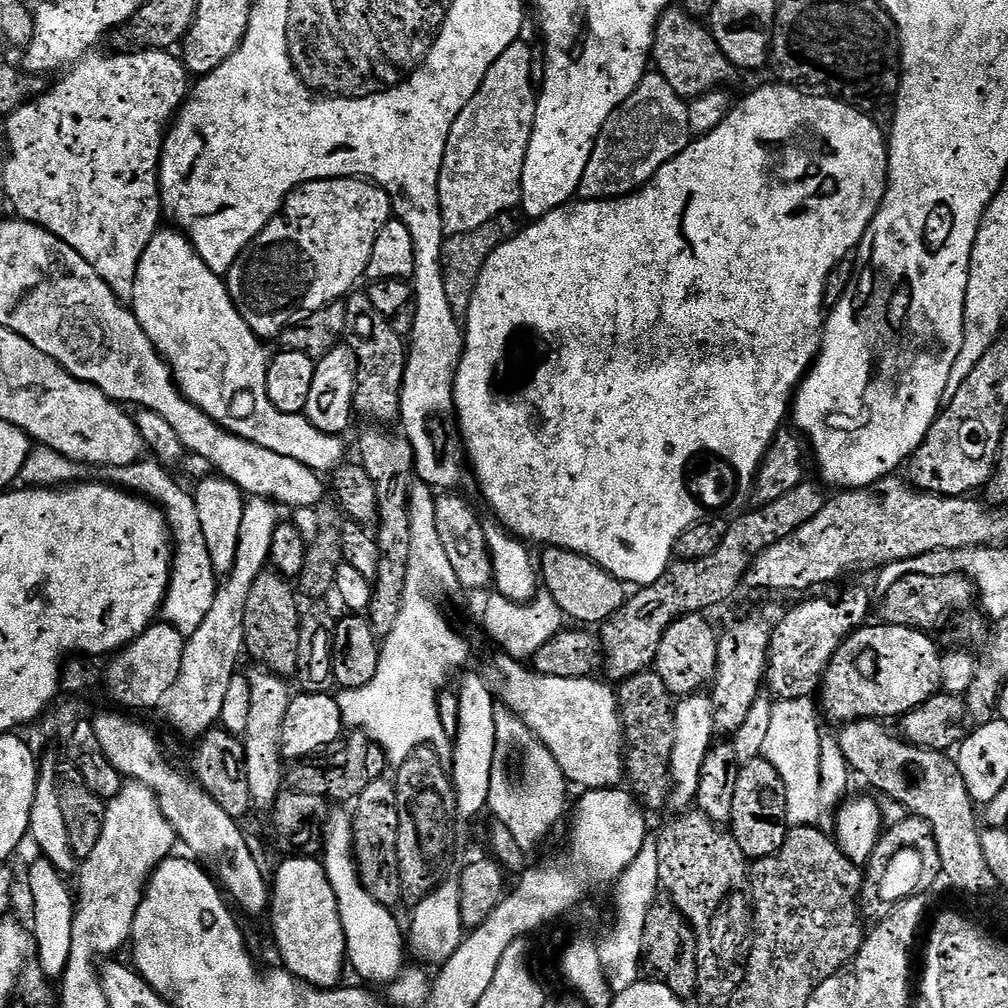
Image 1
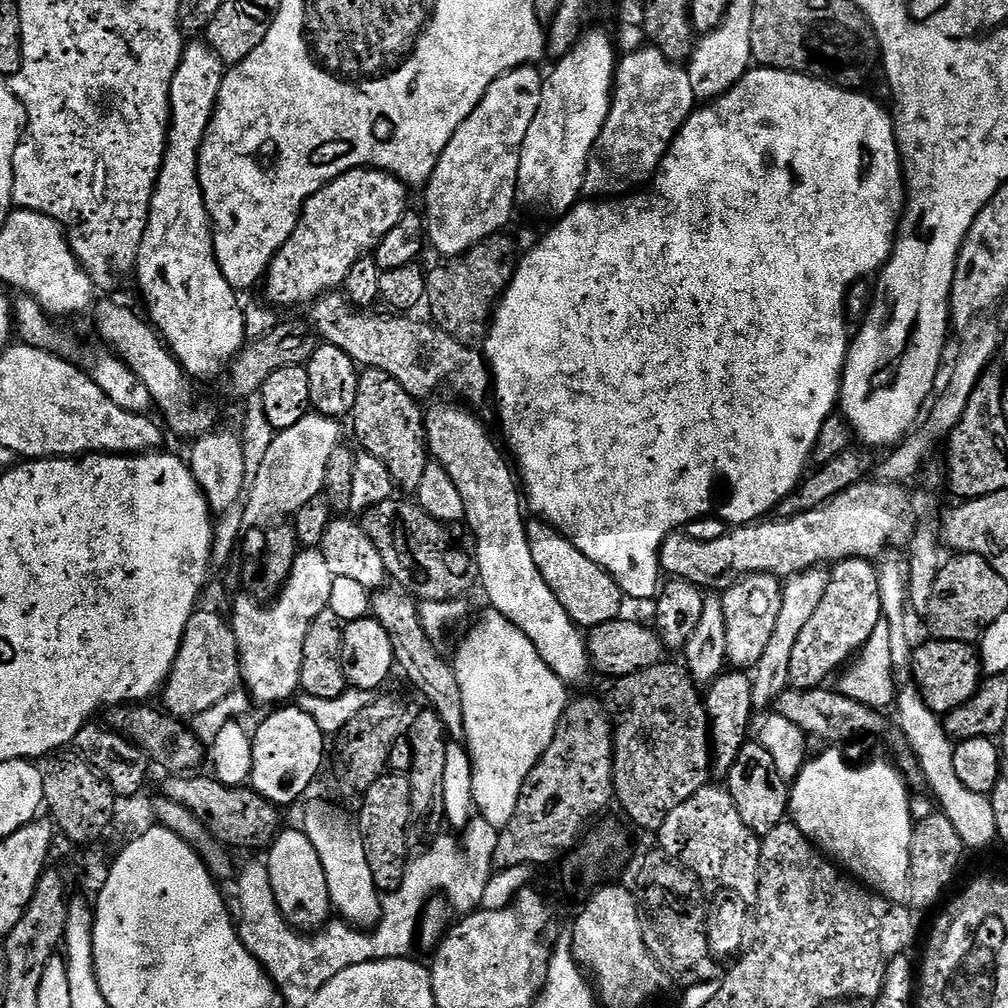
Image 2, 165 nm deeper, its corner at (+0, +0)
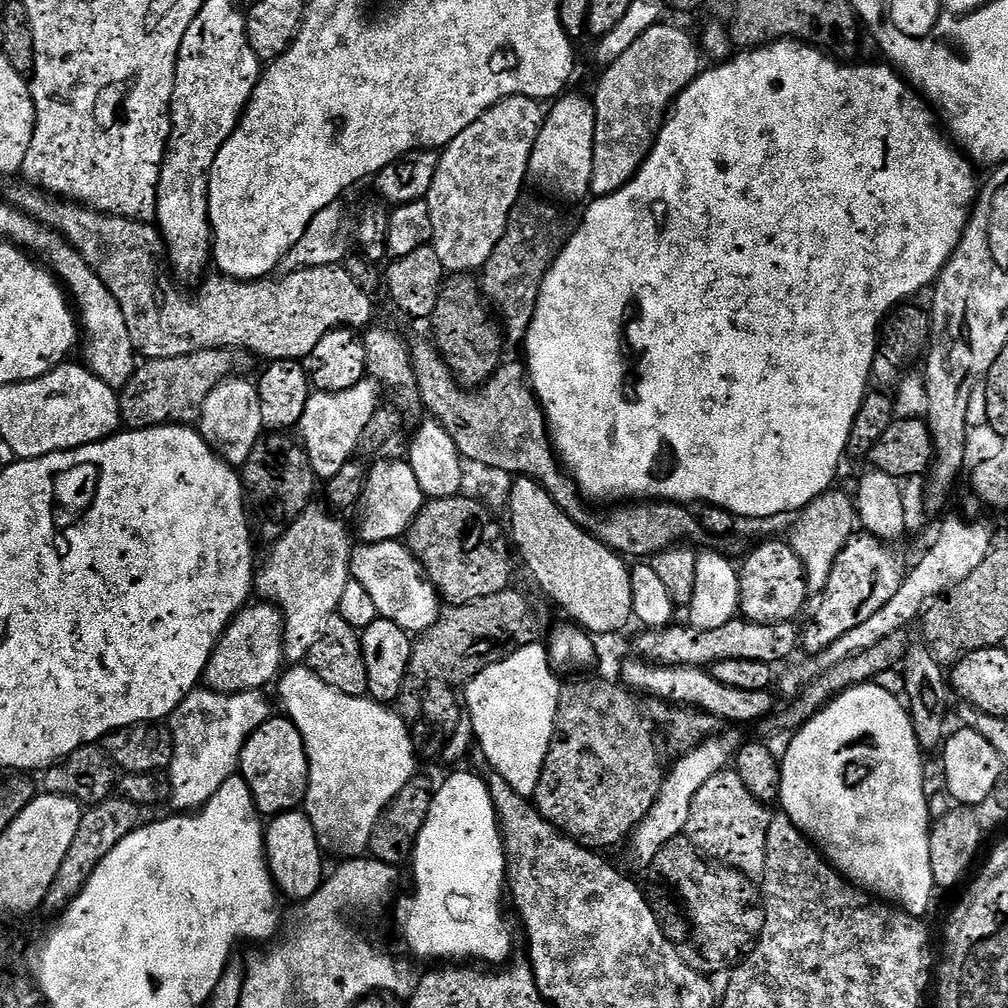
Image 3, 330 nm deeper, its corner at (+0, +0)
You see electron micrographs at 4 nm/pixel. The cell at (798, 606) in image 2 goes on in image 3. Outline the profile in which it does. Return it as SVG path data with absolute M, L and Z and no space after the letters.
M829 490L818 498L811 500L806 507L801 508L796 520L792 524L792 533L786 536L786 542L798 556L804 573L808 575L809 593L823 593L826 582L830 578L830 570L834 568L834 562L838 554L843 550L845 542L854 535L858 528L856 506L851 495L844 492Z

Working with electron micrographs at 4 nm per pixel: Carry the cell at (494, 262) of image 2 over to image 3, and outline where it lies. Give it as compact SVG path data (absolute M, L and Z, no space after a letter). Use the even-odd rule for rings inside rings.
M452 274L445 279L438 294L438 302L430 317L431 324L433 336L431 339L434 341L434 347L452 371L457 384L461 386L482 385L500 367L502 332L497 321L490 315L489 305L477 281L471 275ZM488 312L490 317L488 317Z

